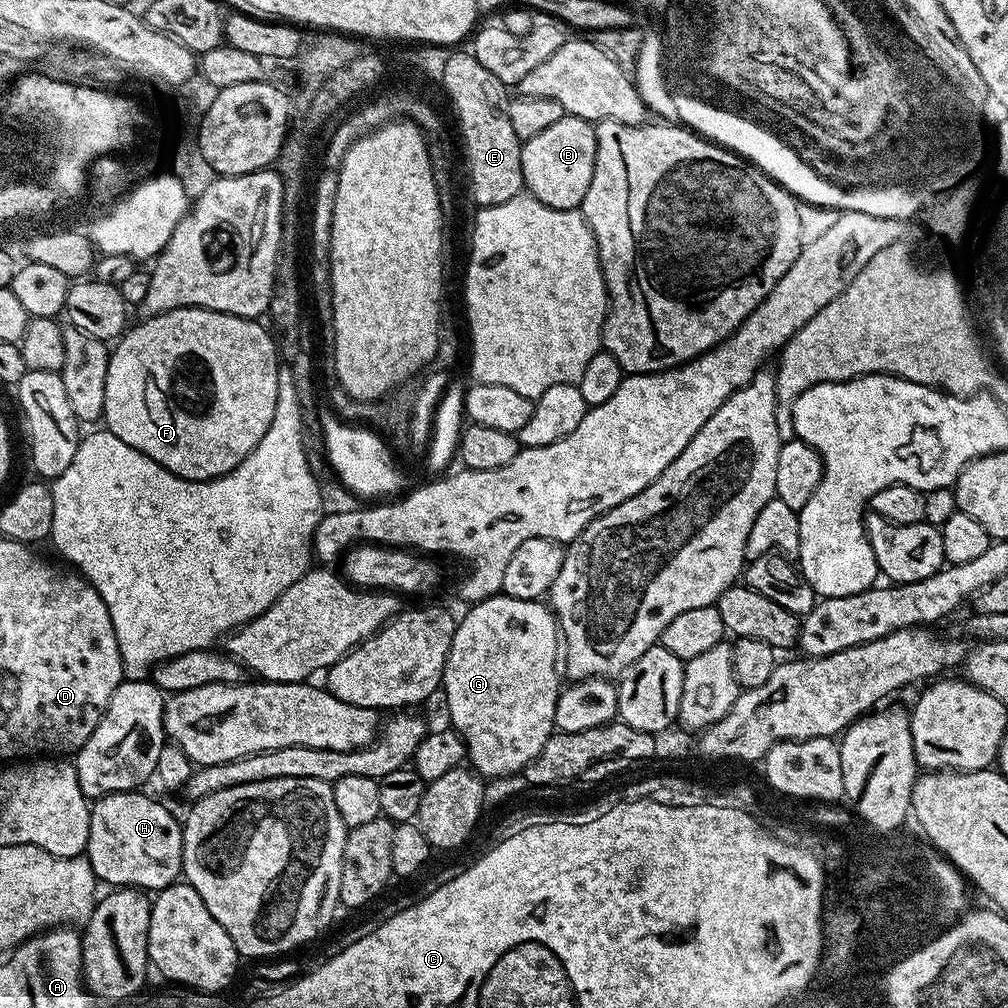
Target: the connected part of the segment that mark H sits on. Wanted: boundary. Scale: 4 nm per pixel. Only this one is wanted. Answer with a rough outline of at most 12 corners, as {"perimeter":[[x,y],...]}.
{"perimeter":[[143,791],[91,805],[97,881],[137,890],[181,879],[184,830]]}

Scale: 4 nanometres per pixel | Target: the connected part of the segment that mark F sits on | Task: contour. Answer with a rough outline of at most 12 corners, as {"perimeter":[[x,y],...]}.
{"perimeter":[[255,319],[133,323],[103,423],[213,480],[262,442],[282,360]]}

